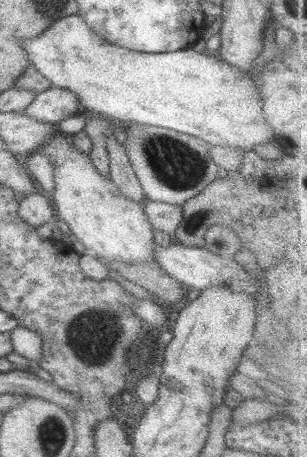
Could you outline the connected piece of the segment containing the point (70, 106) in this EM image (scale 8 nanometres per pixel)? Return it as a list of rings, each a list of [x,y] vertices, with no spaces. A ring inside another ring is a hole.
[[[50,87],[35,93],[34,98],[22,113],[42,122],[57,123],[58,121],[80,113],[82,108],[76,93],[70,89]]]

